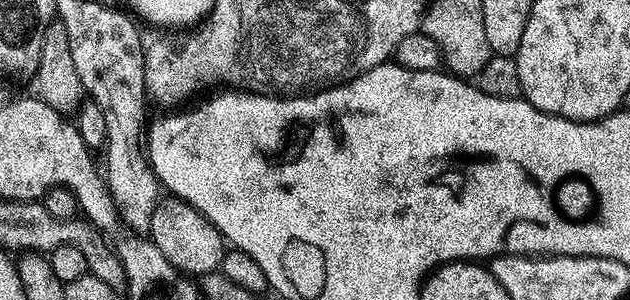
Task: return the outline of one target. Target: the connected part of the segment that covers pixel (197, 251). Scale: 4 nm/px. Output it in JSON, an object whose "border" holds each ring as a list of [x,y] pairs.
{"border":[[[171,195],[157,201],[156,210],[148,224],[147,236],[180,274],[191,275],[196,279],[206,273],[217,272],[226,252],[225,239],[216,230],[214,223],[207,221],[193,205]]]}

